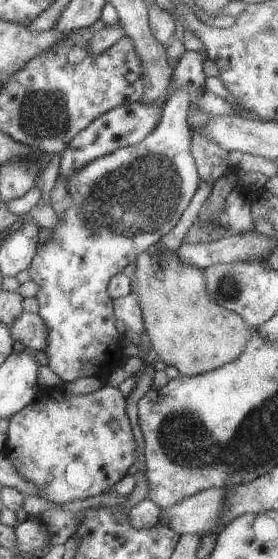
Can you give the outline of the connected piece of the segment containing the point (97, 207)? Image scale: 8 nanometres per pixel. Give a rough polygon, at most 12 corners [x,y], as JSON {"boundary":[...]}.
{"boundary":[[192,96],[74,170],[29,266],[64,382],[127,358],[108,283],[202,179]]}

